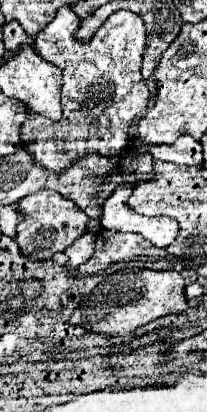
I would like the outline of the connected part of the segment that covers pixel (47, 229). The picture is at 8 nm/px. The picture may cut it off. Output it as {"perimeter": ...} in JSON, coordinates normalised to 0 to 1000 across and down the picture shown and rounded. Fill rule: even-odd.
{"perimeter":[[[184,464],[164,473],[116,478],[87,498],[135,522],[135,532],[97,536],[87,546],[77,590],[106,619],[145,633],[251,629],[261,614],[319,609],[377,575],[415,566],[415,517],[396,517],[396,507],[377,507],[377,498],[357,498],[338,483],[309,483],[261,464]]]}

